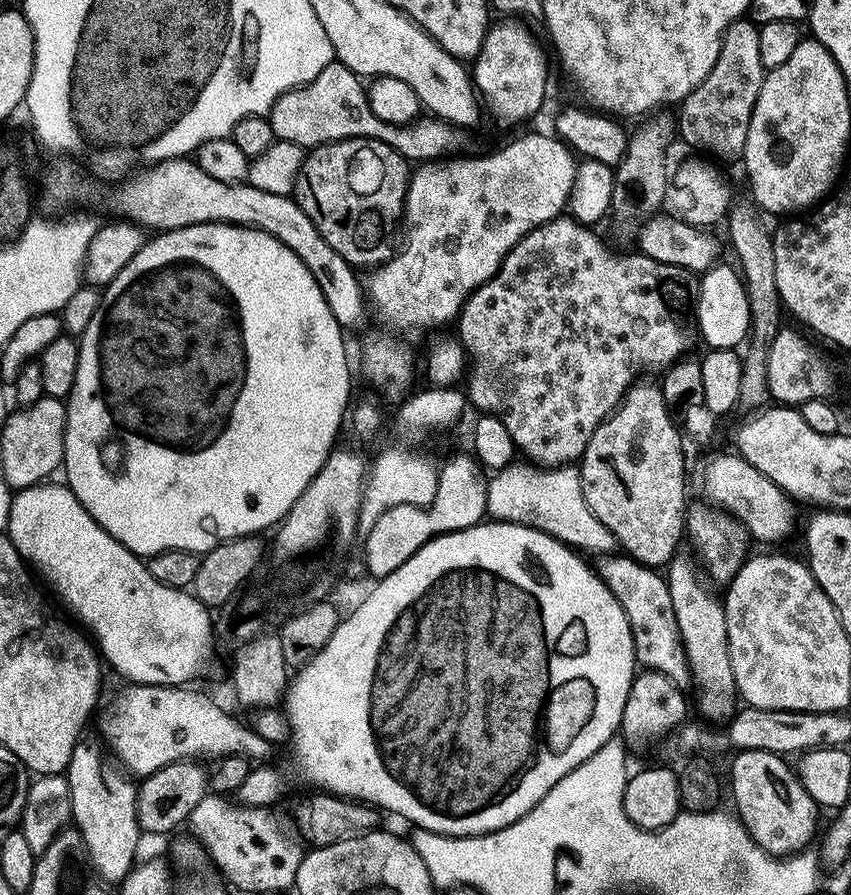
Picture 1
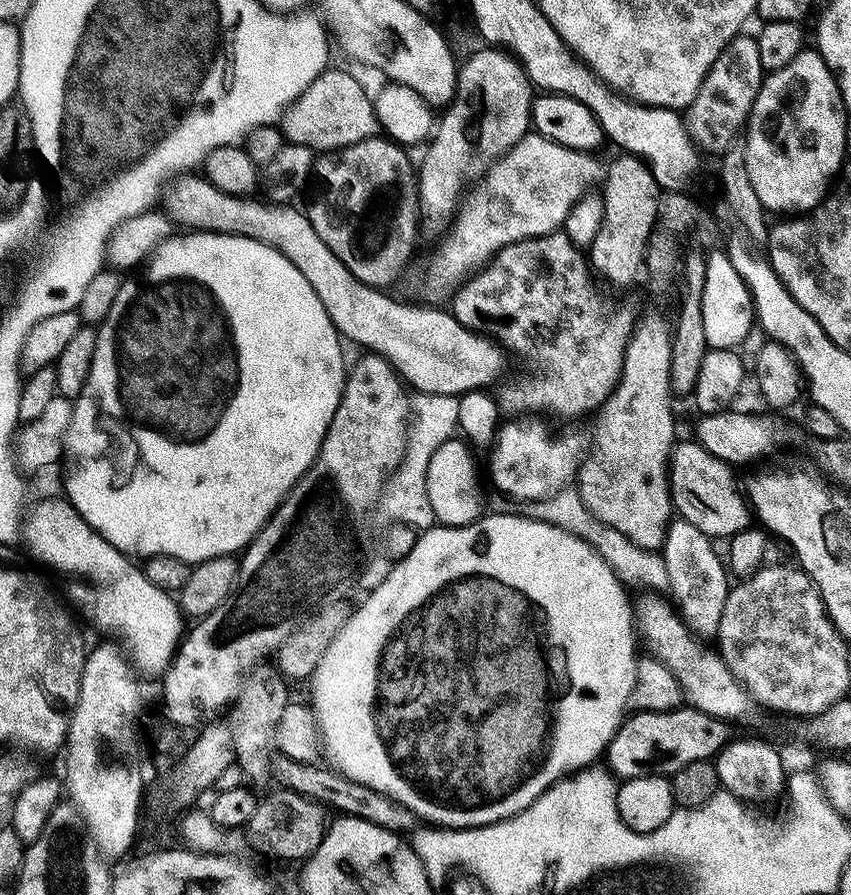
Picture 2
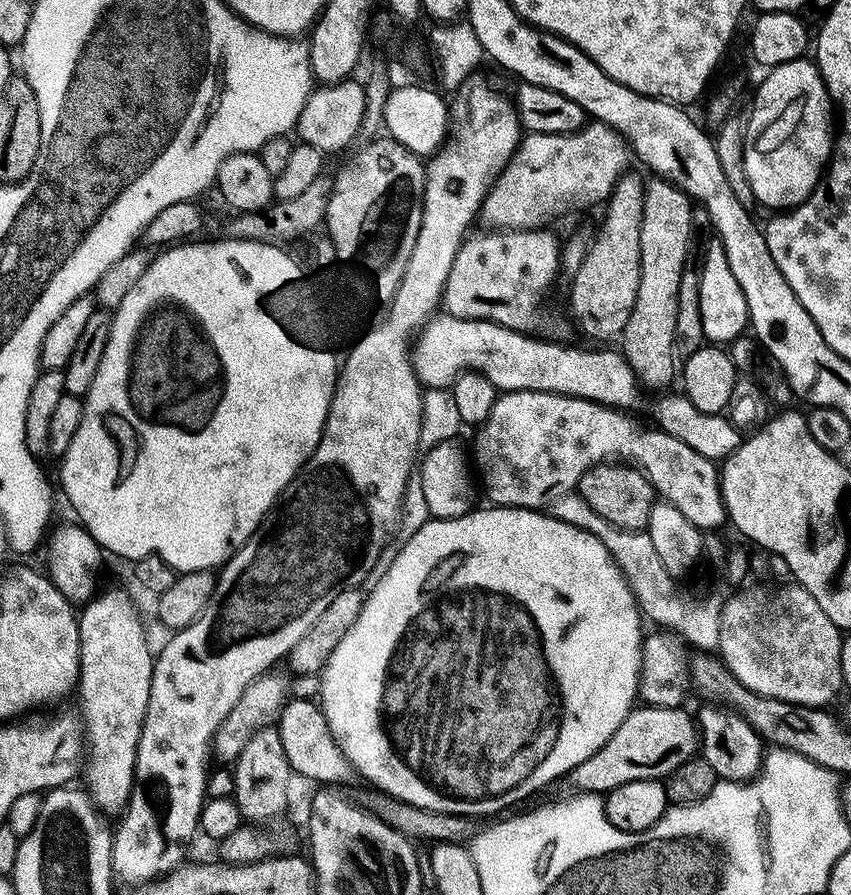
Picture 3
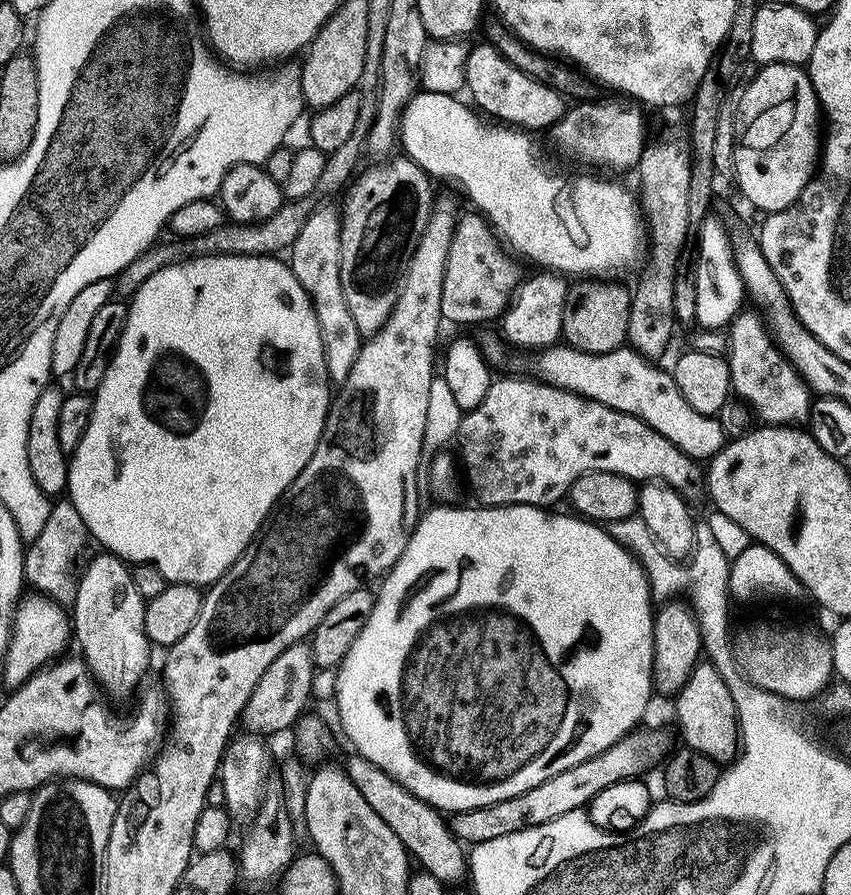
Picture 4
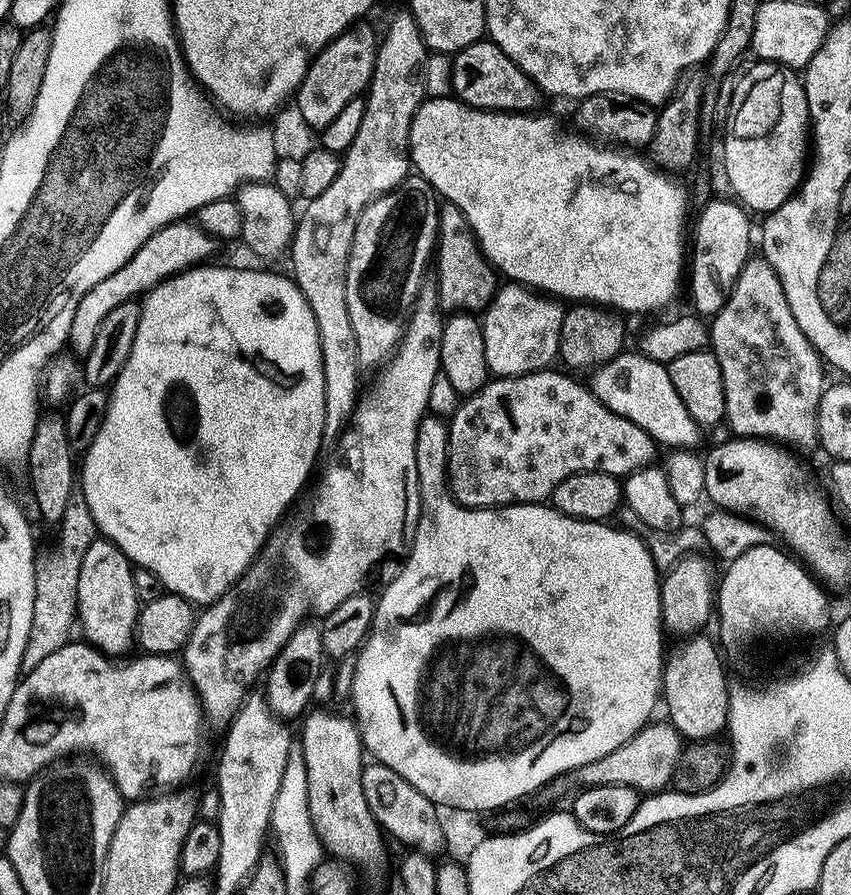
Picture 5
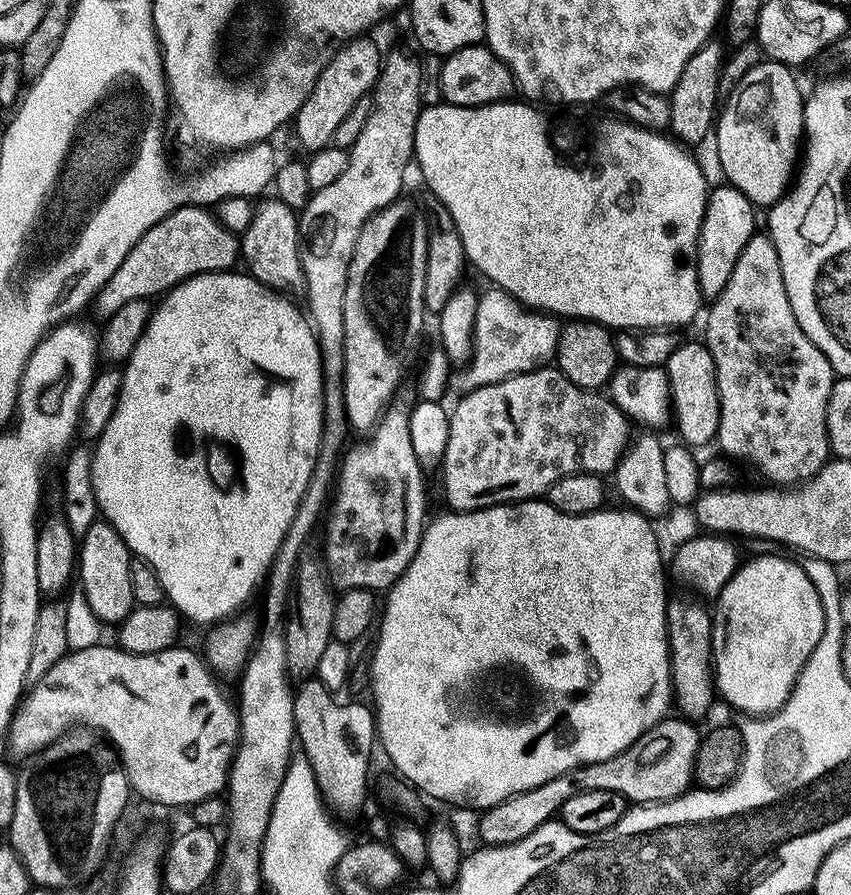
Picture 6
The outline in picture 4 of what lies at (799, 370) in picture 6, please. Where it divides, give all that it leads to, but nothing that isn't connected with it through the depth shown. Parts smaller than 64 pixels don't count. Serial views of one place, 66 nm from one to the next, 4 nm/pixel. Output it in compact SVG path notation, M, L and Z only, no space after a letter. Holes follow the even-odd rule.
M741 310L728 325L728 349L726 359L730 370L733 393L744 399L744 404L757 416L761 425L787 424L800 426L809 419L814 401L808 383L800 377L800 372L780 351L764 317L759 311Z

